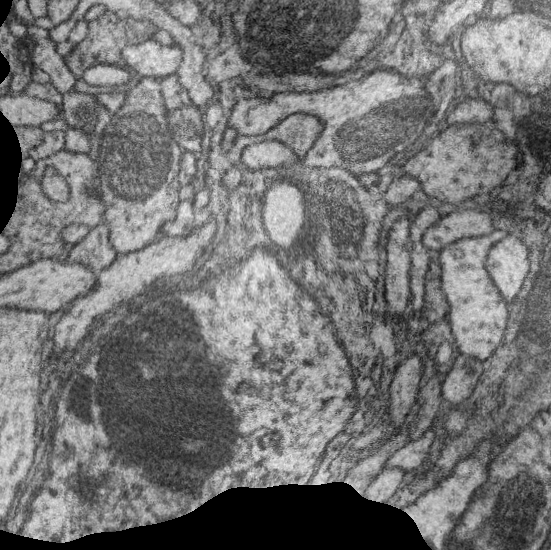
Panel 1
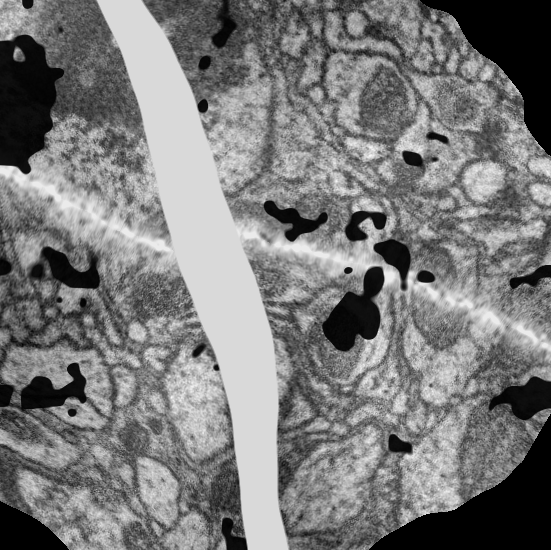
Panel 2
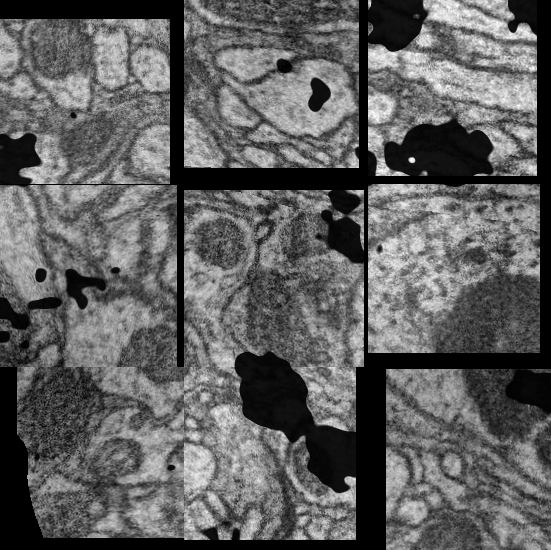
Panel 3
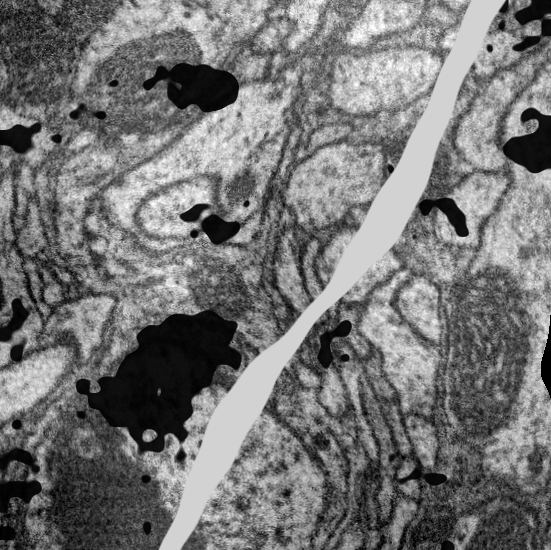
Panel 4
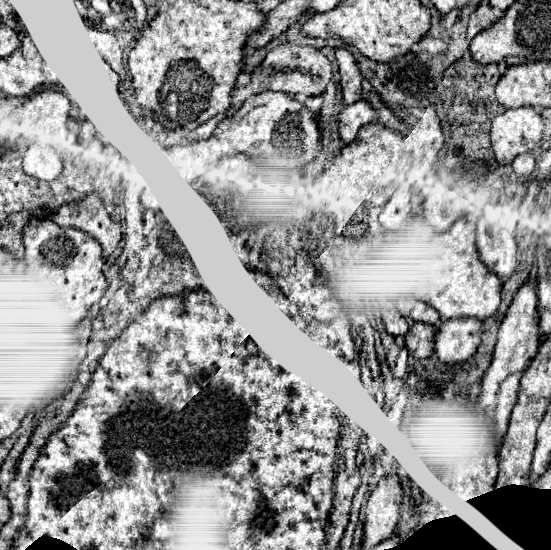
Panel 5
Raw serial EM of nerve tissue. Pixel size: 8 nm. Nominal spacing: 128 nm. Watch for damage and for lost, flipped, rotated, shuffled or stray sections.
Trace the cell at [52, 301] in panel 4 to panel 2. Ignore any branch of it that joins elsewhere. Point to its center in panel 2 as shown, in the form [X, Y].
[312, 58]

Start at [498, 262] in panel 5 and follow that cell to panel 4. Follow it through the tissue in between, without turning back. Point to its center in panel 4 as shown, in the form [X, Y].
[418, 304]

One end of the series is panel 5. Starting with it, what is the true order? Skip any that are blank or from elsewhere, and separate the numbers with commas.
5, 3, 2, 1, 4

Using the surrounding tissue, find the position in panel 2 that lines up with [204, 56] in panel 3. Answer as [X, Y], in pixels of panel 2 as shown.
[111, 431]

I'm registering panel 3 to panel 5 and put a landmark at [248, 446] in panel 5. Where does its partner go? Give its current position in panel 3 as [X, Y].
[510, 285]

